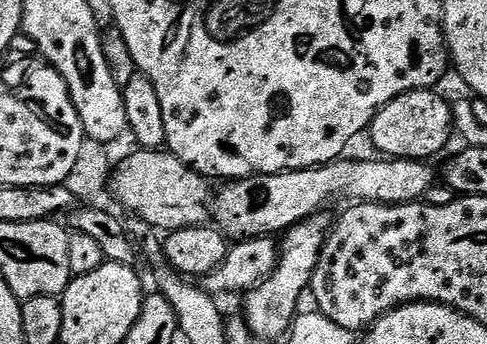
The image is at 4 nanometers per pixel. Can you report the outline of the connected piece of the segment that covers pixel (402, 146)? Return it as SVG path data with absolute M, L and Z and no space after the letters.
M415 89L393 99L372 119L369 126L371 141L387 159L421 161L431 159L453 137L453 109L446 105L431 89Z

